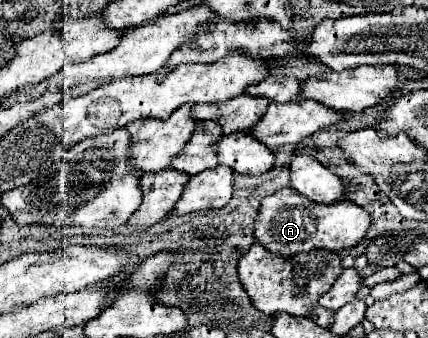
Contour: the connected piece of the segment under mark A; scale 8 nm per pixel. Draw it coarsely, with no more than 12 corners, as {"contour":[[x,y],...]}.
{"contour":[[281,188],[255,238],[281,256],[357,246],[373,224],[351,200],[329,206]]}

